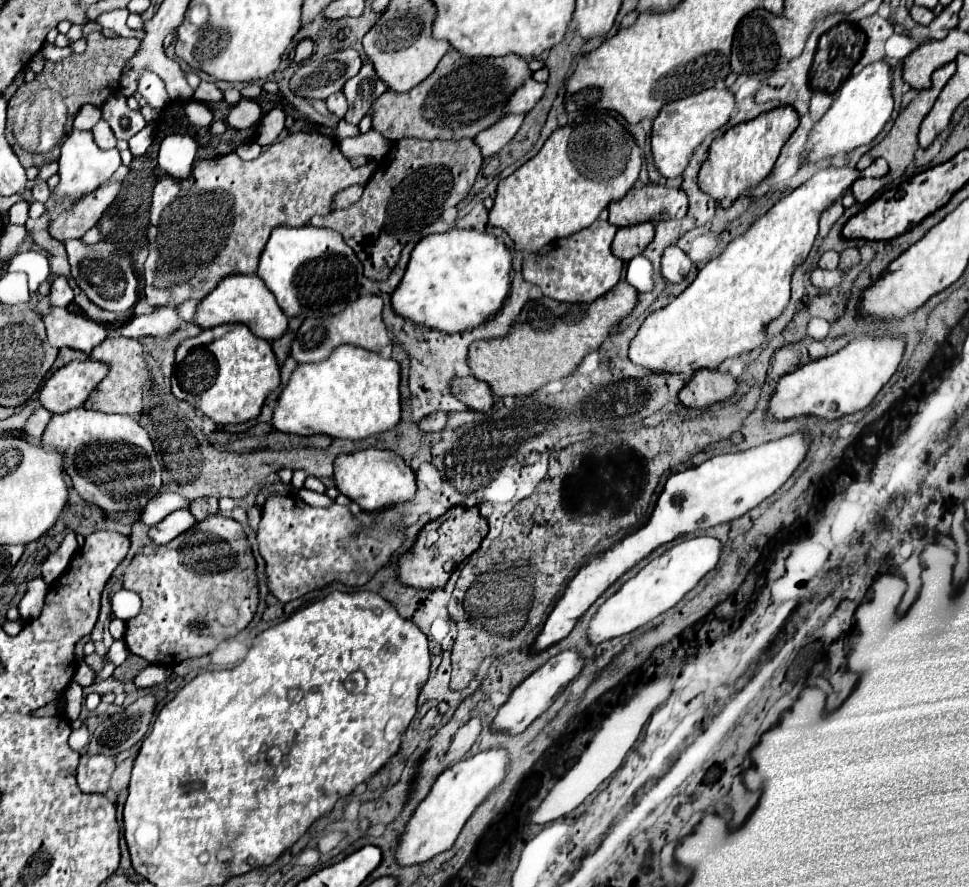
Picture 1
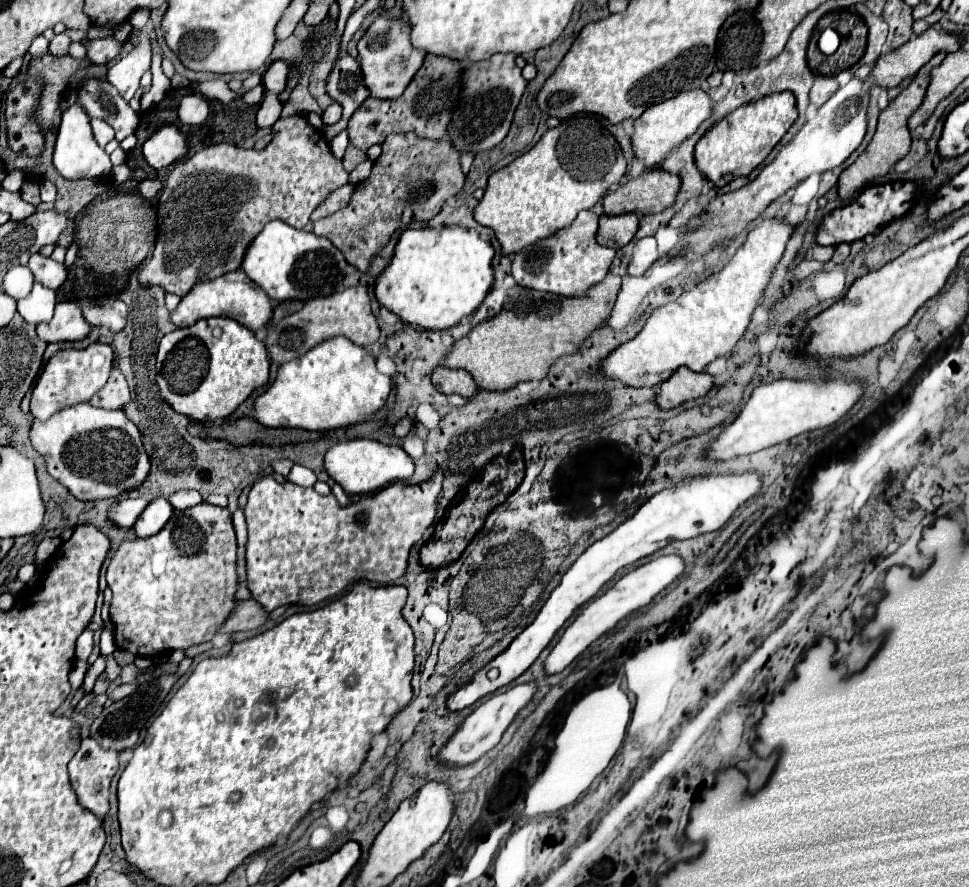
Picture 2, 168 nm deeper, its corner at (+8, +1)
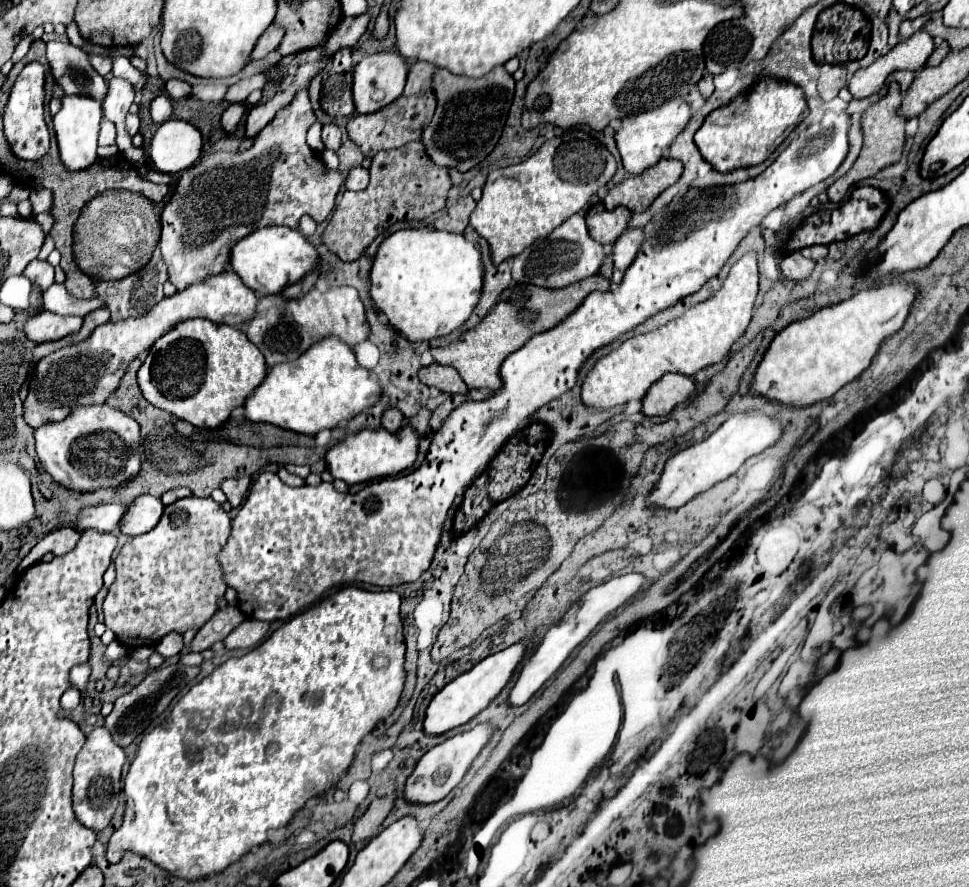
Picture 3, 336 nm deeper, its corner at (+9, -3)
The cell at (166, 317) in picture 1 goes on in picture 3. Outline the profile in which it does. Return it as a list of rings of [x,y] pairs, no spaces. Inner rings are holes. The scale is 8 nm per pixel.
[[[52,284],[46,292],[44,292],[44,310],[54,312],[54,314],[74,314],[74,316],[86,316],[88,312],[102,308],[104,302],[100,298],[94,300],[78,300],[72,294],[66,292],[66,288],[62,284]]]

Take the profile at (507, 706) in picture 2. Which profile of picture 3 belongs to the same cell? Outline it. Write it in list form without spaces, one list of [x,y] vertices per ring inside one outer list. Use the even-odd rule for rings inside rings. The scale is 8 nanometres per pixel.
[[[478,724],[470,732],[448,738],[442,744],[428,750],[418,760],[414,772],[408,776],[408,780],[404,784],[404,800],[410,804],[432,804],[432,802],[442,800],[464,778],[468,766],[478,756],[478,752],[484,748],[484,744],[488,742],[490,736],[492,736],[492,728],[488,724]]]

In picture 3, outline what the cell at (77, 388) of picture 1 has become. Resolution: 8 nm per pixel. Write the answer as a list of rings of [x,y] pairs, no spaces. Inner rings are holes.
[[[222,272],[220,276],[210,276],[182,292],[176,292],[174,296],[164,296],[156,306],[152,306],[150,312],[140,318],[106,322],[98,326],[84,342],[64,346],[44,356],[36,364],[30,378],[28,398],[24,400],[24,420],[32,428],[40,428],[42,424],[64,420],[78,406],[104,404],[106,398],[120,386],[128,364],[176,324],[190,318],[206,318],[216,324],[238,328],[248,318],[252,318],[256,304],[256,294],[244,286],[234,272]]]

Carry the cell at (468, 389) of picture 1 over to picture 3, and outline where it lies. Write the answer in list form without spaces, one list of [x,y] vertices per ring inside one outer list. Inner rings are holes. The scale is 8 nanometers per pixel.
[[[430,364],[430,366],[420,368],[418,376],[420,376],[420,380],[426,386],[438,388],[440,392],[448,392],[448,394],[468,394],[468,386],[460,378],[460,374],[454,368],[450,368],[450,366]]]

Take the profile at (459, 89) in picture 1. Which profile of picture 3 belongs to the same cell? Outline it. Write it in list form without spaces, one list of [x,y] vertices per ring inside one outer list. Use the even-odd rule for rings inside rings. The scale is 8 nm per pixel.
[[[414,62],[408,70],[404,92],[392,104],[372,114],[358,114],[348,122],[348,136],[352,142],[356,142],[356,146],[362,150],[364,156],[372,158],[380,150],[400,148],[412,140],[420,140],[420,134],[432,120],[436,108],[436,98],[430,86],[434,70],[436,66],[432,66],[430,62]]]

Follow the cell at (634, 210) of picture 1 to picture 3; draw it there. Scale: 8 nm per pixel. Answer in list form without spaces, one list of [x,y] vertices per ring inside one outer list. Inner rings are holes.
[[[662,158],[658,164],[644,170],[640,176],[628,176],[620,184],[612,186],[602,202],[608,210],[624,206],[630,212],[644,212],[664,188],[668,188],[680,178],[680,174],[680,160]]]

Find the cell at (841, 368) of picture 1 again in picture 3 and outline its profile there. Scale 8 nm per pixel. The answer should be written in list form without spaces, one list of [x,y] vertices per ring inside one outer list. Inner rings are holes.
[[[744,412],[744,414],[730,416],[706,440],[696,442],[666,460],[660,480],[656,480],[656,484],[650,490],[650,496],[648,496],[650,508],[676,510],[684,506],[688,500],[692,500],[700,492],[706,492],[714,484],[732,476],[750,456],[756,456],[764,452],[768,446],[772,446],[780,438],[780,434],[782,434],[782,426],[774,418],[764,416],[762,412]]]

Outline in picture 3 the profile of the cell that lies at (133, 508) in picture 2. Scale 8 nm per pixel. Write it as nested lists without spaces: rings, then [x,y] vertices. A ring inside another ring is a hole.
[[[98,504],[82,508],[76,522],[76,530],[82,532],[88,528],[96,528],[98,532],[112,532],[118,526],[124,510],[124,504]]]

